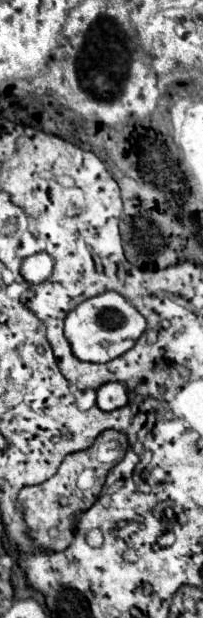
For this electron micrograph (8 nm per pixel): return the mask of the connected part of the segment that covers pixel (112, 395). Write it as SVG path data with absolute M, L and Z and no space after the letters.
M104 383L96 393L96 407L100 407L102 411L114 411L128 403L128 393L122 383Z

